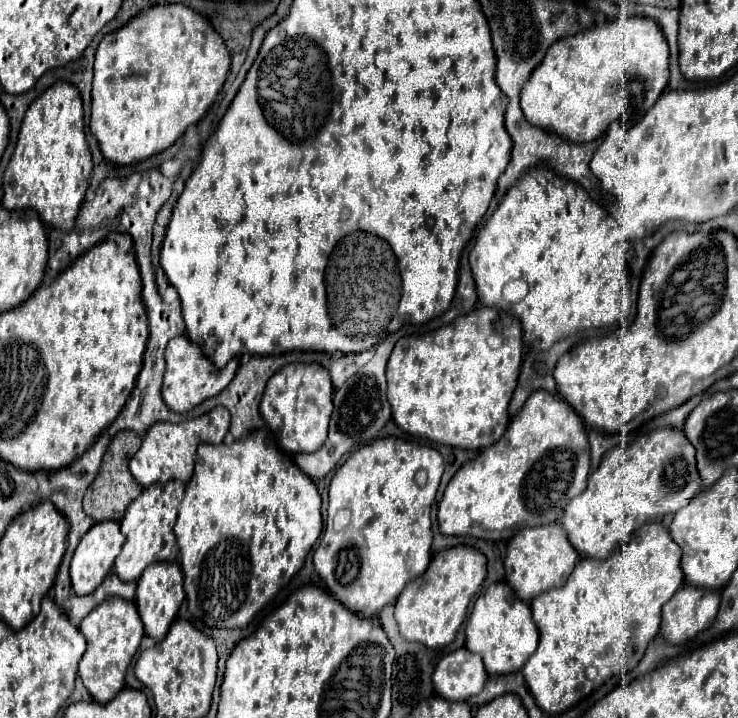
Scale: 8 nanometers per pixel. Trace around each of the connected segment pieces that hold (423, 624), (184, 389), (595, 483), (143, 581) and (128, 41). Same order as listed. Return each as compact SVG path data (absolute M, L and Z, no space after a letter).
M452 547L434 555L430 567L416 581L408 583L400 593L394 615L400 635L406 641L416 641L426 647L444 647L454 641L458 627L466 617L466 609L484 583L486 557L472 547Z
M180 335L168 343L162 399L172 411L186 413L186 411L194 409L196 405L200 405L202 401L218 395L222 389L224 389L224 385L220 385L220 369L216 369L216 367L212 367L212 363L208 363L208 358L203 355L200 347L194 347L184 335Z
M658 429L648 435L640 436L632 445L622 449L612 449L604 455L600 467L588 477L586 489L568 503L562 515L562 527L568 533L572 547L582 557L606 559L616 543L626 539L634 529L648 521L662 521L666 515L676 513L700 491L700 475L696 471L694 447L688 443L686 435L678 429Z
M152 563L144 569L142 577L138 579L138 593L136 593L136 607L144 623L144 631L148 637L160 641L168 633L168 627L176 619L176 613L184 601L182 589L182 571L178 563Z
M186 5L150 7L118 31L104 35L96 51L90 113L90 131L96 137L104 159L114 165L130 165L166 151L190 125L198 123L216 101L228 69L230 53L222 37L206 17Z

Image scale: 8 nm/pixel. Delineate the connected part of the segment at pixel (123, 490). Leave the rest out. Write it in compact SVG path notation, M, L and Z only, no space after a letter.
M120 431L112 443L108 445L106 453L104 453L104 459L102 459L102 465L100 465L100 471L96 475L96 479L92 481L90 489L86 491L84 495L84 511L98 523L98 521L120 521L128 509L128 505L142 493L140 485L134 481L132 473L130 473L130 459L132 455L140 449L140 435L136 435L134 431Z

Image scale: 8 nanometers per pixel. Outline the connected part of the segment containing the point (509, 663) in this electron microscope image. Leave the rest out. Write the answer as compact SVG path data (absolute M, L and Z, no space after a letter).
M494 583L482 595L478 595L466 621L466 649L482 657L488 675L508 675L512 671L520 671L536 647L538 627L532 621L530 607L528 603L516 599L508 583Z

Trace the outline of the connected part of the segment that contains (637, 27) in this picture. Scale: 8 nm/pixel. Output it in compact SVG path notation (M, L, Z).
M622 17L604 25L594 25L588 31L580 31L580 35L554 43L548 49L544 63L540 63L540 67L532 73L532 79L524 83L520 105L528 123L556 133L572 143L588 143L602 137L622 111L626 111L628 95L638 95L638 117L642 117L666 89L668 75L668 43L660 27L656 27L652 19Z

